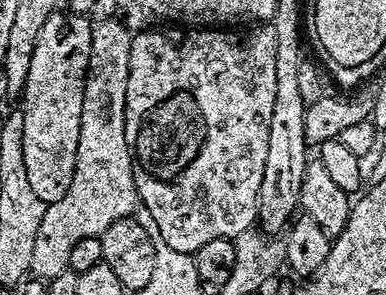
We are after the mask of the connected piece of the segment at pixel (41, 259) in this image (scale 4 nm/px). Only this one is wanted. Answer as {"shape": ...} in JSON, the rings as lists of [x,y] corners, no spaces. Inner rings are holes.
{"shape":[[[115,16],[108,17],[104,20],[97,20],[92,26],[92,38],[90,39],[90,59],[88,60],[88,76],[84,78],[84,98],[82,99],[82,123],[78,131],[78,141],[84,141],[84,145],[78,145],[76,152],[76,166],[74,167],[74,179],[70,179],[70,187],[66,191],[66,195],[62,195],[62,199],[58,199],[60,205],[54,203],[56,209],[45,208],[42,215],[42,223],[38,227],[38,235],[34,239],[34,255],[32,256],[31,276],[51,279],[58,276],[63,269],[68,268],[68,260],[70,259],[70,251],[74,251],[74,243],[81,241],[83,237],[93,236],[94,229],[92,224],[96,221],[95,232],[102,234],[106,231],[106,227],[110,227],[110,223],[114,223],[123,217],[133,216],[136,212],[138,198],[136,196],[136,176],[132,170],[132,148],[128,146],[126,139],[126,79],[130,79],[130,47],[132,46],[133,30],[124,24],[123,20],[117,19]],[[100,157],[108,157],[108,185],[100,185]]]}

